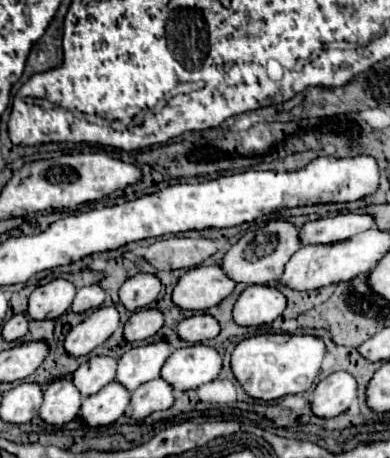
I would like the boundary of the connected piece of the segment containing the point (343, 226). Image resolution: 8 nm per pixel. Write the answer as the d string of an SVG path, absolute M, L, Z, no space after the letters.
M336 214L308 222L300 228L300 242L308 244L332 244L352 238L364 230L374 228L374 218L366 214Z

